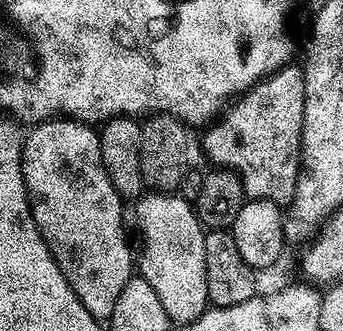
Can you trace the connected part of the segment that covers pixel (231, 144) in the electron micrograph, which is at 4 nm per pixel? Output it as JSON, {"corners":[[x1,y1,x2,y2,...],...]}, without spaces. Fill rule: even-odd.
{"corners":[[290,63,284,69,277,70,272,73,270,77,266,77,263,81,258,81,246,93,242,93,240,97,236,98,220,114,219,119,214,120,212,124,204,130,205,133,205,153,213,160,212,164,217,167,224,167,233,170,234,173,240,177,243,187,245,188,246,198,252,199,258,197,259,199,267,199,273,201,276,205,287,207,293,201,295,195,295,187,297,186,297,176,301,173,301,136,303,135,303,103,305,102,305,71,300,64]]}

